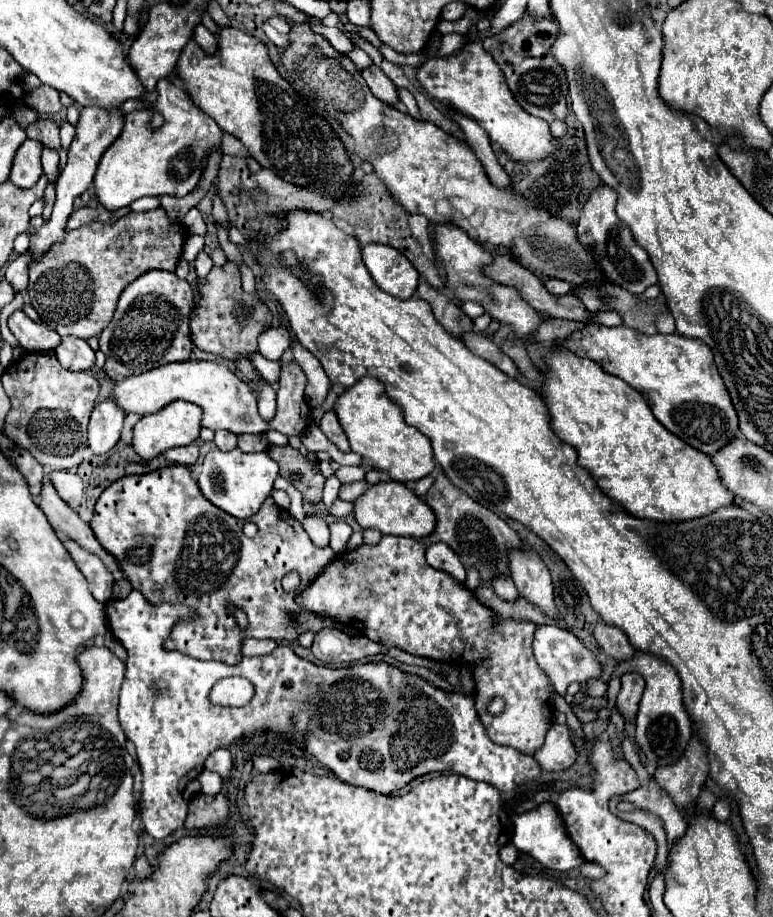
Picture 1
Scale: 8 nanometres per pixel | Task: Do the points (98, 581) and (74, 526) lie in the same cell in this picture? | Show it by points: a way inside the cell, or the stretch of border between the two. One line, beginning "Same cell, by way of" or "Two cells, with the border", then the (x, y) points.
Two cells, with the border (68, 539), (77, 541), (83, 548), (96, 554), (105, 563), (109, 572), (116, 578), (116, 581)

